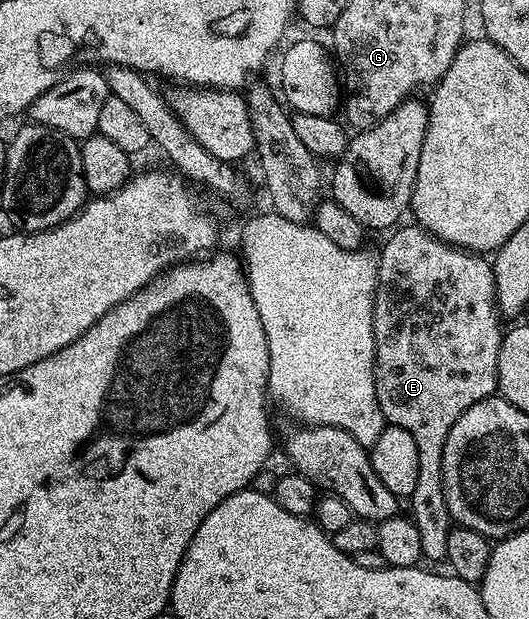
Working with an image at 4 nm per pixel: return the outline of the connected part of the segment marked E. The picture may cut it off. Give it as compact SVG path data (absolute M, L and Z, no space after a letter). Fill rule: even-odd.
M410 223L410 226L404 226L399 226L387 236L389 239L377 256L379 277L376 285L375 305L372 307L374 345L376 346L376 396L378 397L380 411L384 414L385 424L406 429L406 433L410 433L410 437L414 437L414 445L418 448L418 482L415 483L414 493L410 496L410 503L412 503L410 517L418 525L418 533L422 533L424 559L444 561L447 560L446 537L450 537L454 524L450 509L446 505L446 493L442 481L442 449L446 445L446 437L450 433L454 421L458 421L458 417L462 417L462 413L466 413L466 409L470 409L470 405L474 405L483 399L491 399L497 394L498 353L504 340L504 331L502 326L500 327L502 316L499 307L496 305L496 286L494 285L491 262L481 254L469 252L463 248L453 247L450 243L442 242L419 224Z

